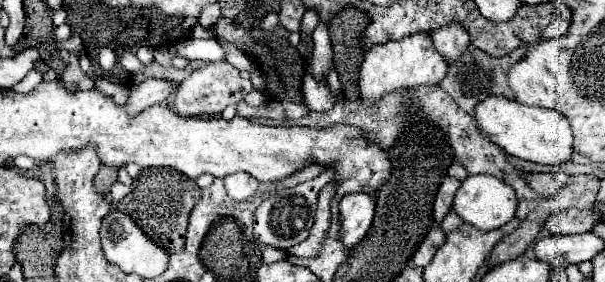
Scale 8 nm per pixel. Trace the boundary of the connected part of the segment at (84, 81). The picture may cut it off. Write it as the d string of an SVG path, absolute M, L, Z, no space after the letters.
M71 53L71 57L69 57L67 69L65 69L61 81L65 83L65 87L67 87L69 91L71 91L73 85L77 85L77 91L87 91L87 89L93 87L93 81L81 71L81 67L79 67L79 59L77 59L75 53Z

